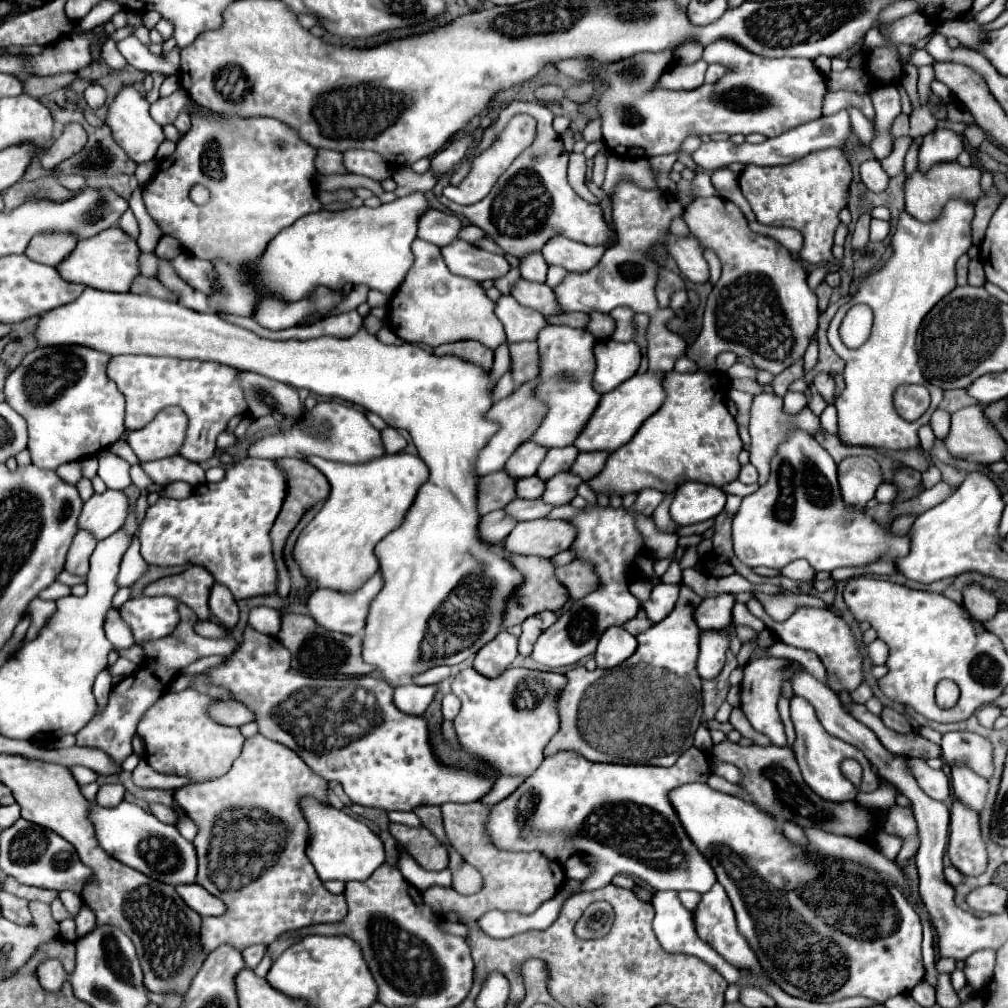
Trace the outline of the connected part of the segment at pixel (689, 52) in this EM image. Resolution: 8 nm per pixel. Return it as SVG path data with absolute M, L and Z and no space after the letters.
M685 43L673 55L675 55L675 63L679 63L679 65L691 65L691 63L695 63L695 61L701 59L703 47L697 45L697 43L695 45L693 43Z

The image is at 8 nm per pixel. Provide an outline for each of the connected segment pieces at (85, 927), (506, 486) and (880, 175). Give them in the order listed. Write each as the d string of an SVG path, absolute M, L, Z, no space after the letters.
M83 905L81 911L75 917L75 923L77 923L77 937L85 937L85 933L95 929L95 915L93 915L93 911L87 905Z
M497 471L479 479L479 513L491 513L495 509L503 509L509 501L517 499L515 493L517 479L509 477L505 471Z
M869 159L865 163L861 163L861 181L865 183L865 187L869 191L885 191L887 183L889 183L889 175L883 171L881 163L877 159Z

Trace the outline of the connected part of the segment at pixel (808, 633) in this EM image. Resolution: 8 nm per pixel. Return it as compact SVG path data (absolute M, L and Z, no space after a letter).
M751 597L747 601L747 607L749 611L759 617L773 633L777 633L779 641L783 641L785 645L791 645L791 647L799 647L799 649L809 649L813 653L817 653L817 657L821 657L821 663L825 665L827 669L827 685L829 689L833 689L835 693L841 693L841 691L847 691L847 693L855 690L863 682L863 670L862 661L863 655L859 651L859 645L855 641L855 635L853 631L849 629L849 625L841 619L841 617L835 617L829 609L813 609L813 607L801 607L797 609L787 621L783 623L777 623L773 621L759 599Z

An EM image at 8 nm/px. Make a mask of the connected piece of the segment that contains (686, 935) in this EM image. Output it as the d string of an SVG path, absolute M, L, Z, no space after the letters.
M659 891L653 895L653 907L655 907L655 919L653 919L653 931L655 931L655 937L657 941L661 943L661 947L667 951L667 953L687 953L687 955L693 955L699 957L703 961L707 961L713 969L717 969L717 973L723 975L723 979L729 983L729 985L735 985L741 981L741 973L729 965L717 951L713 951L707 943L703 943L695 931L695 925L693 925L693 915L691 911L687 911L681 901L677 899L677 893L675 891Z

